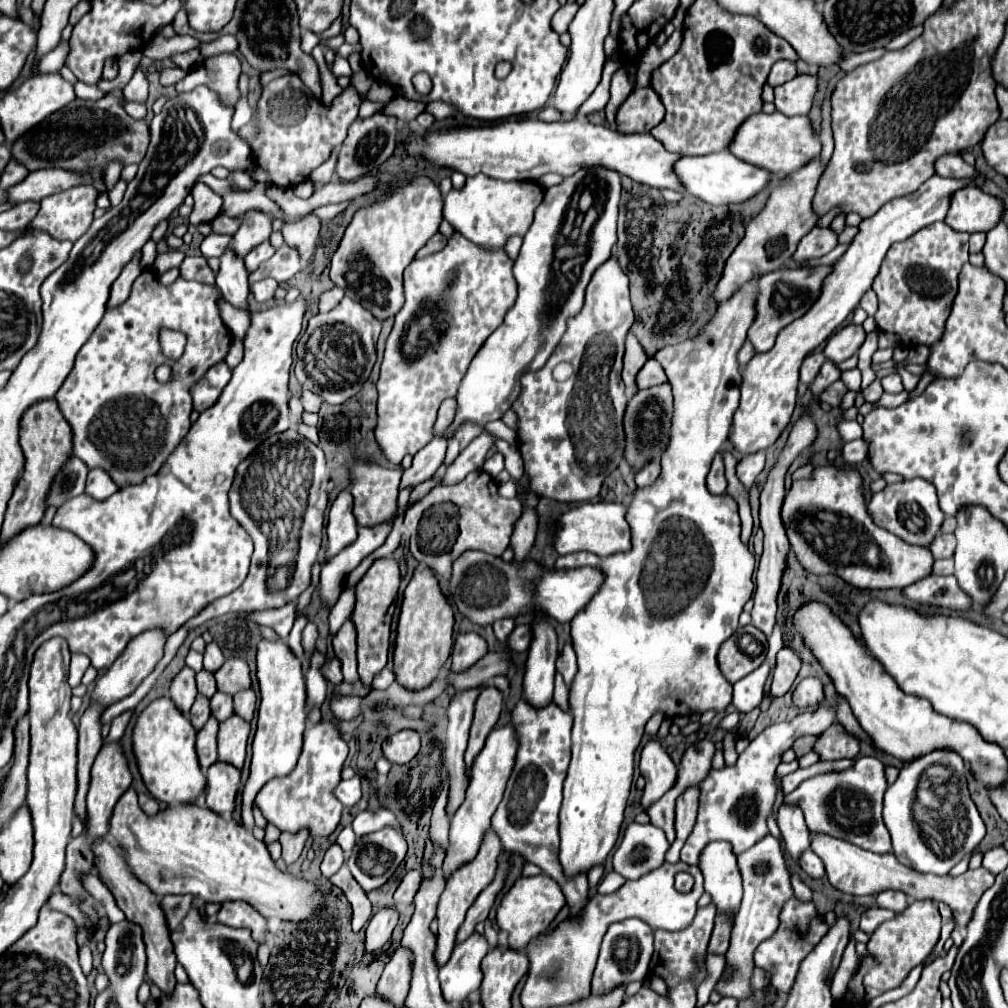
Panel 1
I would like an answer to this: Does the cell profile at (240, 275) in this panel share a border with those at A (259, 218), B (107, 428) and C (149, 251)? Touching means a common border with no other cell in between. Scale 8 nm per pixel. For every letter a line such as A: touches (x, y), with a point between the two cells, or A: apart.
A: touches (234, 252)
B: touches (220, 290)
C: apart

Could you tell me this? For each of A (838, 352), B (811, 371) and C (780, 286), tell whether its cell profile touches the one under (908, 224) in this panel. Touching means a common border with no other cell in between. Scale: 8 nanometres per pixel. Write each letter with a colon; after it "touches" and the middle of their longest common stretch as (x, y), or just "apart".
A: touches (830, 336)
B: touches (802, 362)
C: touches (799, 317)

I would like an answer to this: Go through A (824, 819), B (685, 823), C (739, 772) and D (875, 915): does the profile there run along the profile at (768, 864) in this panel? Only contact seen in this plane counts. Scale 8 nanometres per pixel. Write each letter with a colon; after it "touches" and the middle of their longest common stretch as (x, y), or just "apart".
A: apart
B: apart
C: touches (753, 845)
D: apart

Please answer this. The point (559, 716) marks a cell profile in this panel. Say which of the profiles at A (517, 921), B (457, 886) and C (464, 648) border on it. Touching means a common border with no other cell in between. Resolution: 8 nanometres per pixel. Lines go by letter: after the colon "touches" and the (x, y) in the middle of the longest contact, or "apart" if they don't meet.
A: touches (557, 882)
B: touches (498, 837)
C: apart

